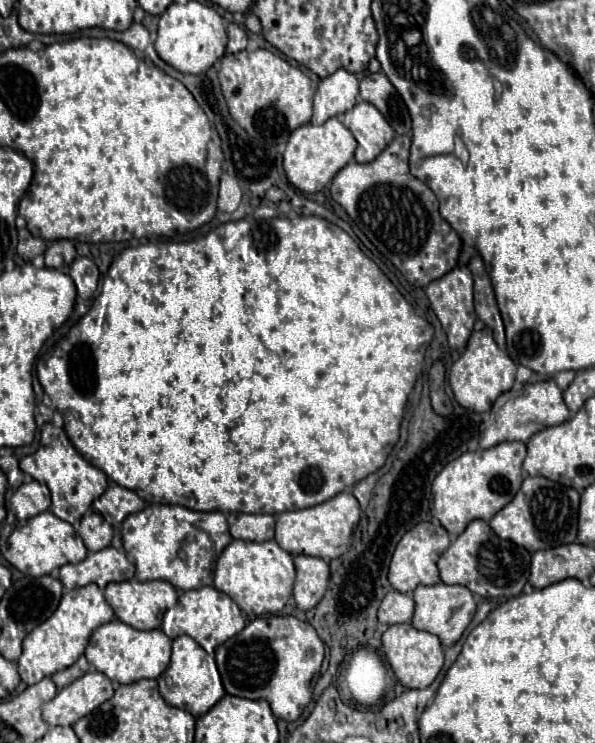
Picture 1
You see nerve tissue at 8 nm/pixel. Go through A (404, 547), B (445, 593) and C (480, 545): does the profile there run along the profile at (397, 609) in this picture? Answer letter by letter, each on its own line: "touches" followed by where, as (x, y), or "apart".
A: touches (401, 591)
B: touches (414, 607)
C: apart

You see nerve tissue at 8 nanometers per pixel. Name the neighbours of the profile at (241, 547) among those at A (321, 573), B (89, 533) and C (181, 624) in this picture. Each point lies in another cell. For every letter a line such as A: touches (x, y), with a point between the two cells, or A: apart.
A: touches (294, 577)
B: apart
C: touches (231, 598)

